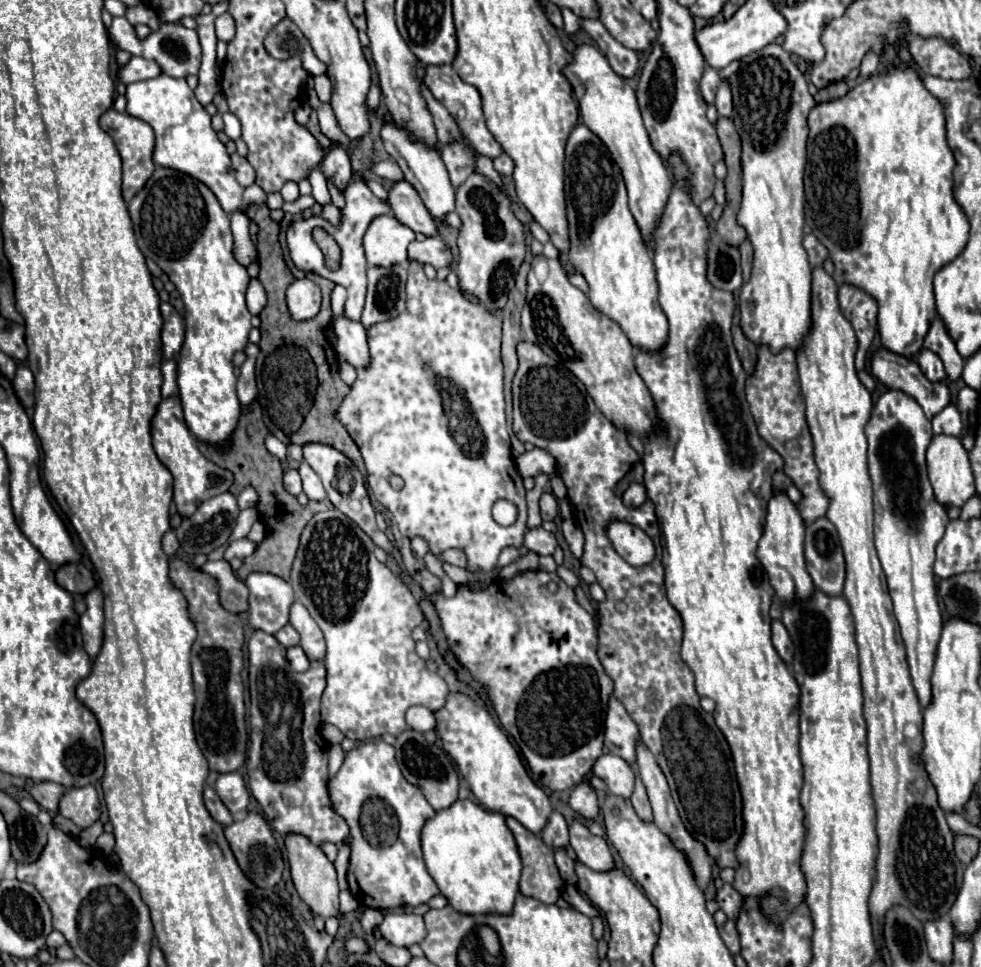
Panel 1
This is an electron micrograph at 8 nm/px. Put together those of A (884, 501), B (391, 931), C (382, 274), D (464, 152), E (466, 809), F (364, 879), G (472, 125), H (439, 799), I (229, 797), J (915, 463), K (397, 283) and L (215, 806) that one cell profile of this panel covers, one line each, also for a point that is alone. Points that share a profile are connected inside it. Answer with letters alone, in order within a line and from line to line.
A J
B
C K
D
E
F
G
H
I
L

